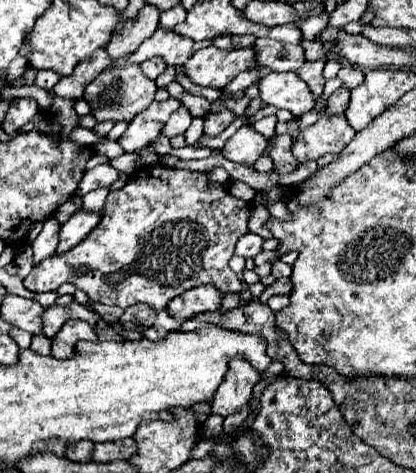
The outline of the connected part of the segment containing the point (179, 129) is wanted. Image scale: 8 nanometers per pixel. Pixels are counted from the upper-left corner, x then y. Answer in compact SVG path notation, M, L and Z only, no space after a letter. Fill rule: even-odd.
M180 106L180 108L170 116L170 120L164 124L164 128L162 128L160 134L166 136L166 138L174 138L174 136L178 136L178 134L184 134L186 128L190 126L190 122L192 122L190 112L188 112L184 106Z

